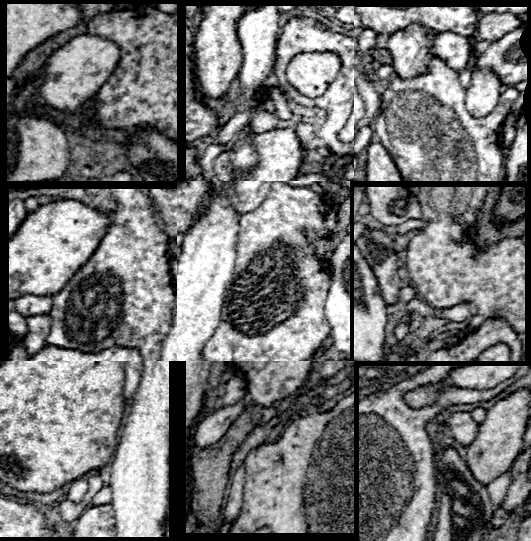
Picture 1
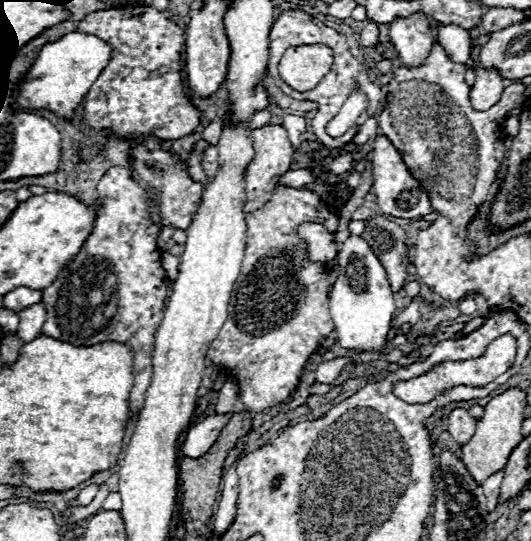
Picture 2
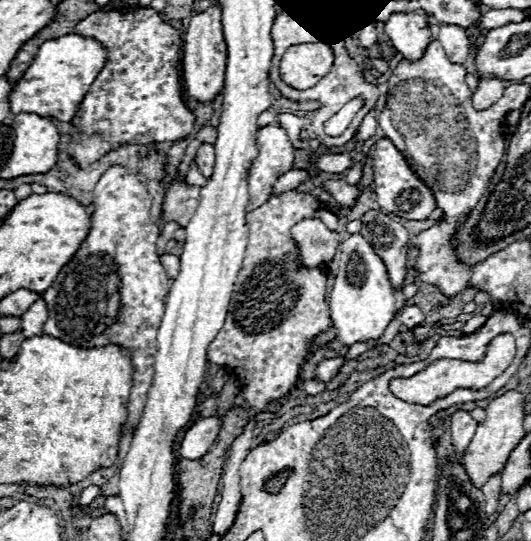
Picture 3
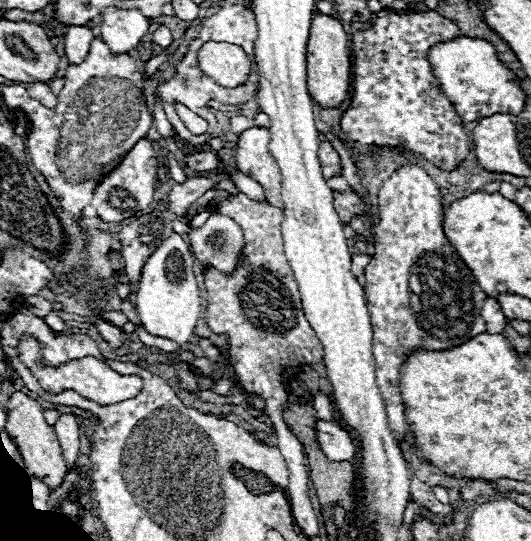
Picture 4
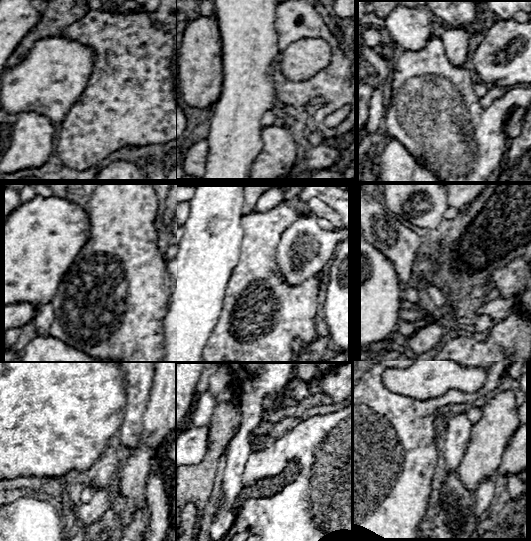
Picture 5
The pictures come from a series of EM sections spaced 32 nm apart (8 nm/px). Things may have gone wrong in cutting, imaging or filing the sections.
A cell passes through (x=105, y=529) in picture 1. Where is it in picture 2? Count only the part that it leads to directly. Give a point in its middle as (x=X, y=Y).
(x=104, y=539)

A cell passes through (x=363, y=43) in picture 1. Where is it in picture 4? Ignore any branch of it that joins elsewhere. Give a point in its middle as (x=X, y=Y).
(x=162, y=36)

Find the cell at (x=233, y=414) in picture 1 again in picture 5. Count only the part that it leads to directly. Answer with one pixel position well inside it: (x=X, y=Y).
(x=191, y=447)

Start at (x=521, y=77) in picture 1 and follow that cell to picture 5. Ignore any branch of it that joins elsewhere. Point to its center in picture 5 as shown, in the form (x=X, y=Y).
(x=514, y=54)

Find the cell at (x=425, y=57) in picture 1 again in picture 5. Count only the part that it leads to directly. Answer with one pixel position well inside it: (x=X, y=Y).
(x=412, y=27)

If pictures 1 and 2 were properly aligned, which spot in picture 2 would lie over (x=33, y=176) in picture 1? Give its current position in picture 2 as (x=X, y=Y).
(x=27, y=172)

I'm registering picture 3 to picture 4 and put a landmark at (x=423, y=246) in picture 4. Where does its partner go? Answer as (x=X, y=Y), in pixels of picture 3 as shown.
(x=107, y=246)

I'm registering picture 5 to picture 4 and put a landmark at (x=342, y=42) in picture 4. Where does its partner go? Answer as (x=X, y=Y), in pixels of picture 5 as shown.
(x=187, y=39)

